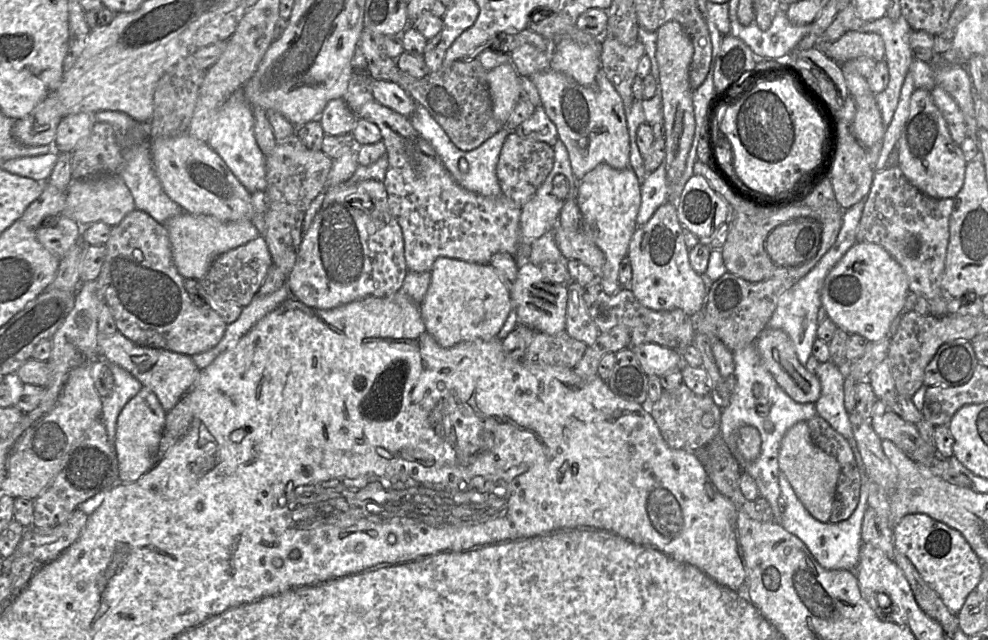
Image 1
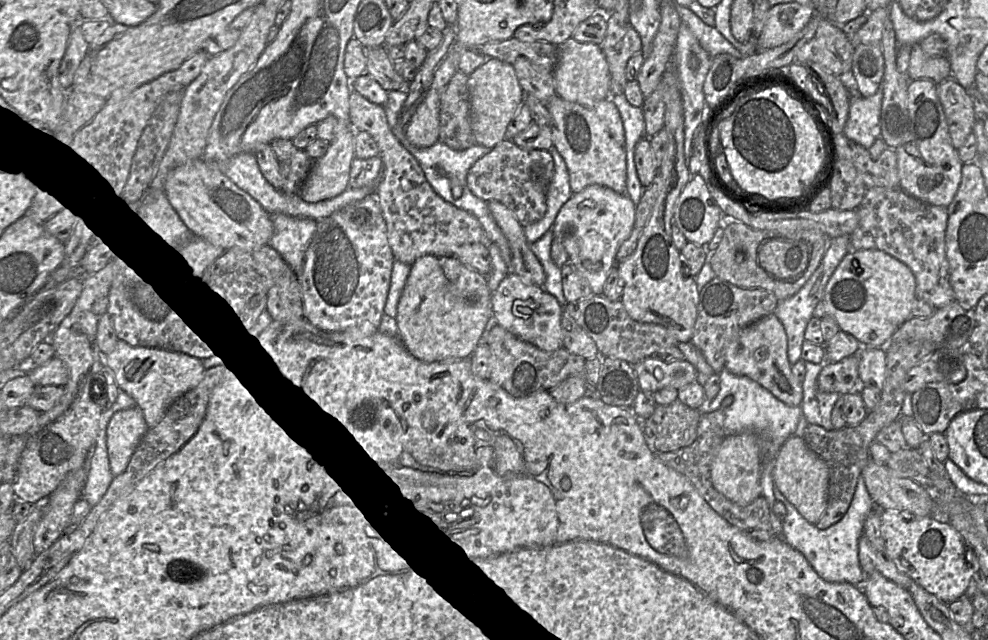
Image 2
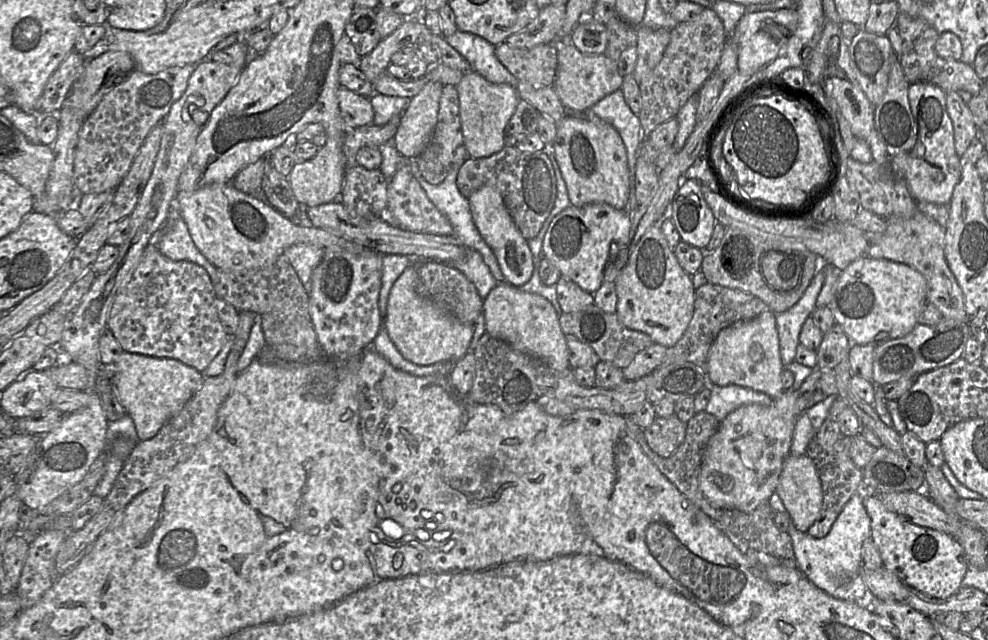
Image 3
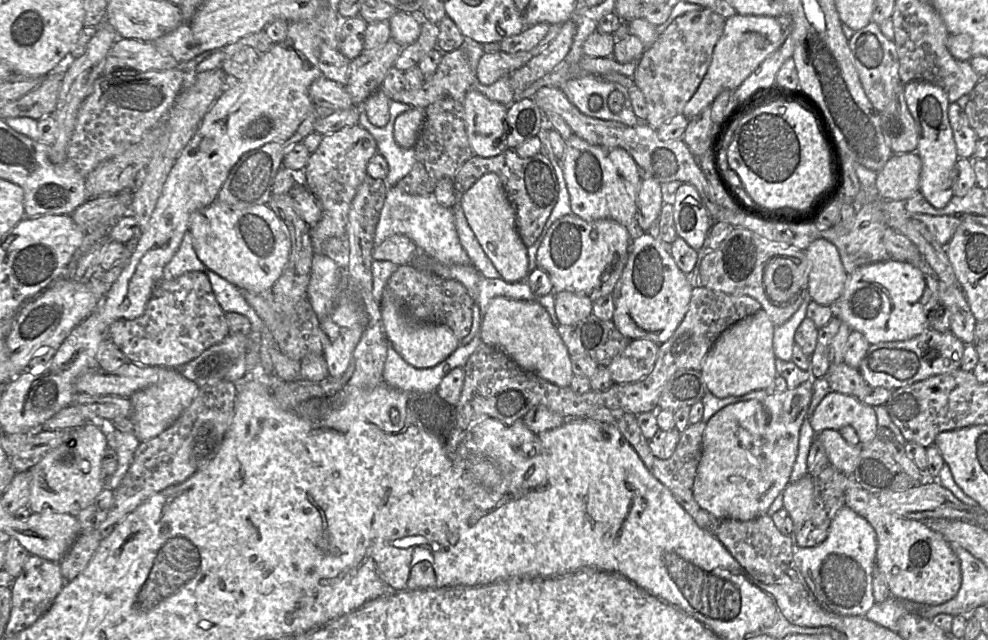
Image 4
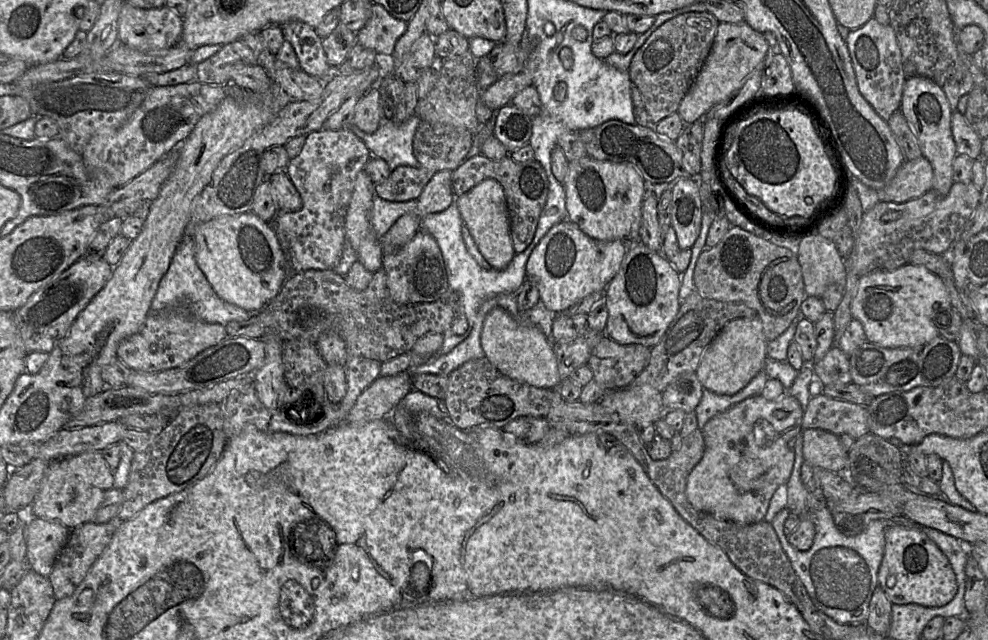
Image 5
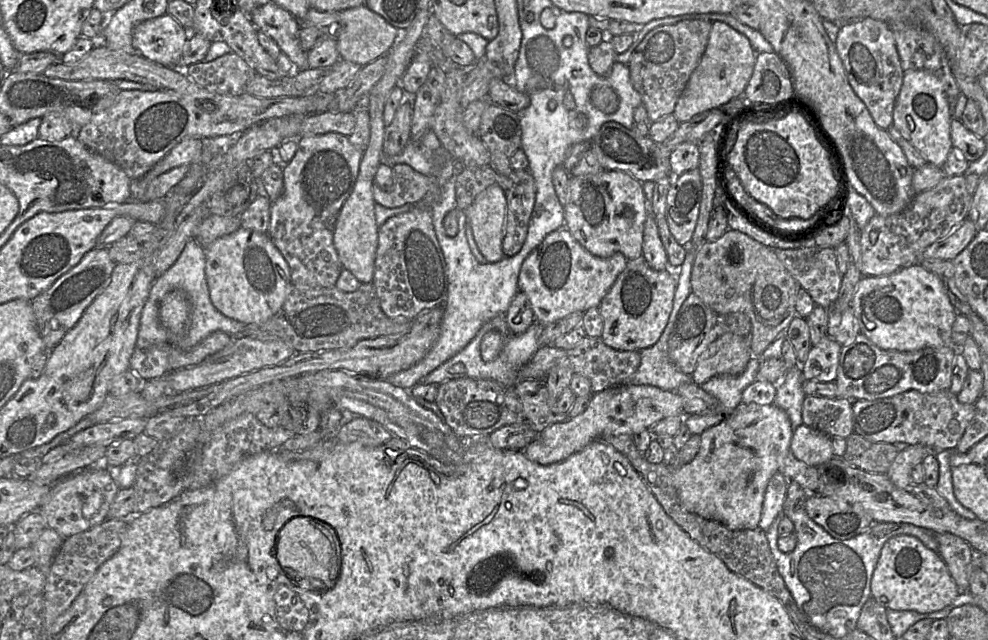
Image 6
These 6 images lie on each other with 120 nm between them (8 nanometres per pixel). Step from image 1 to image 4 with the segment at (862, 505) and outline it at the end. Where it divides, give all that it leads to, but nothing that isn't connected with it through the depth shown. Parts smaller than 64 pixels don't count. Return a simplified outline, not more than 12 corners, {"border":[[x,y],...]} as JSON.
{"border":[[847,506],[793,556],[816,602],[871,609],[877,537]]}

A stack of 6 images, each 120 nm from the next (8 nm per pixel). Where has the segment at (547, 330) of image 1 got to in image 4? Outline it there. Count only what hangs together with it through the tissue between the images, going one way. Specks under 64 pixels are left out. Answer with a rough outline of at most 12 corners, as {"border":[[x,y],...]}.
{"border":[[493,298],[480,340],[568,387],[567,347],[535,301]]}

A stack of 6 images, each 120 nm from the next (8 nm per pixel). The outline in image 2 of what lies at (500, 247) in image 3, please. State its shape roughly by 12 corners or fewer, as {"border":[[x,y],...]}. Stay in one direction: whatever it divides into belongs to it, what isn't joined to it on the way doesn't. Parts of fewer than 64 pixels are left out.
{"border":[[502,203],[490,214],[508,241],[510,272],[542,287],[546,275],[523,226]]}

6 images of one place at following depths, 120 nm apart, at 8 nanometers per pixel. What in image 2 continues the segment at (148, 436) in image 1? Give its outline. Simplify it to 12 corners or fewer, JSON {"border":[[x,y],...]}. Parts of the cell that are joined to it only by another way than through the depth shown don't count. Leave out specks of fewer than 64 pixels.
{"border":[[136,405],[116,412],[106,444],[113,476],[125,471],[148,427]]}

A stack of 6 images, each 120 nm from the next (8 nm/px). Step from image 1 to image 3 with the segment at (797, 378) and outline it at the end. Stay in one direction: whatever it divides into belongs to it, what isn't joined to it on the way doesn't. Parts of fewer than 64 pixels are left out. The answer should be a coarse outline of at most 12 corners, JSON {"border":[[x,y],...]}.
{"border":[[776,314],[718,333],[707,384],[785,391]]}

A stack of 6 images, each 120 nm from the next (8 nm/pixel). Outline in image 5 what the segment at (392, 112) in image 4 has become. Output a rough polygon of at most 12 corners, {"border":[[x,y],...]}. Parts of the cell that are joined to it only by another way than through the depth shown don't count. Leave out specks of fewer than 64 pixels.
{"border":[[382,119],[374,133],[348,128],[392,171],[418,166],[412,144],[421,119]]}

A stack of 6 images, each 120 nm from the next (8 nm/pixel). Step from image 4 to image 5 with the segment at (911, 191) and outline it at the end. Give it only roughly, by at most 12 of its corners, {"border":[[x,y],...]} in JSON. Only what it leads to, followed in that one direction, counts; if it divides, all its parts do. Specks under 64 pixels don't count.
{"border":[[923,156],[905,160],[879,201],[903,203],[933,187]]}

